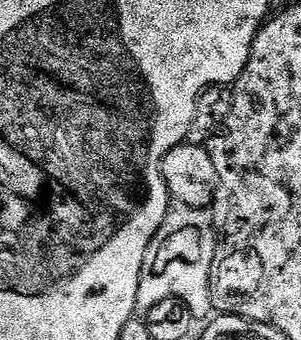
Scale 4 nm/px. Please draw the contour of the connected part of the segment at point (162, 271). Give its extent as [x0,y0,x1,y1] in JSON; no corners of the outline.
[137,213,215,317]

